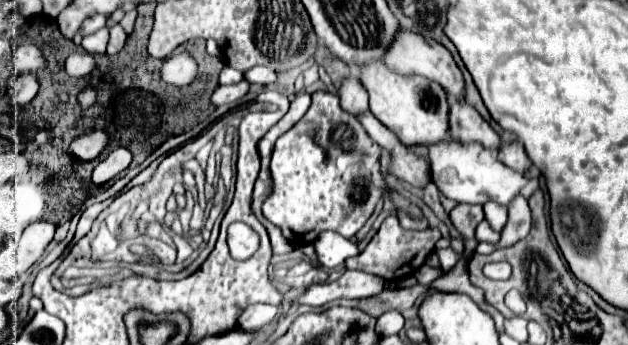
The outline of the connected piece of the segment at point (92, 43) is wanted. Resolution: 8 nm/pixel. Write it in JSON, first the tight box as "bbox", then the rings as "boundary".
{"bbox":[82,29,108,53],"boundary":[[[100,29],[92,35],[86,35],[82,39],[82,47],[86,49],[86,53],[106,53],[106,43],[108,43],[108,29]]]}

